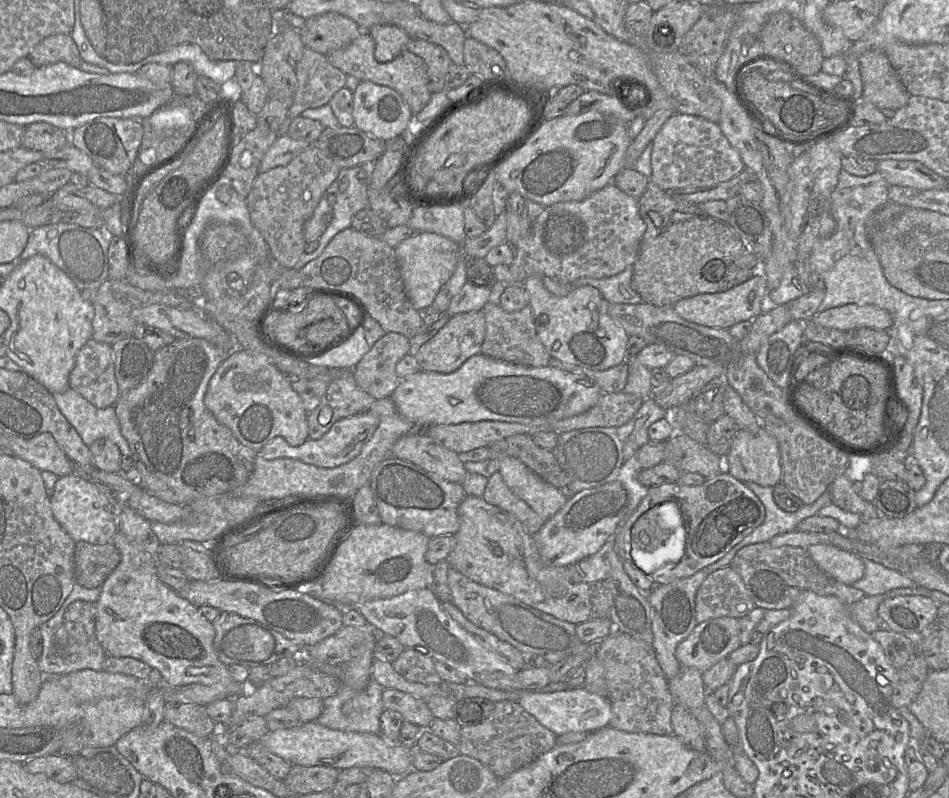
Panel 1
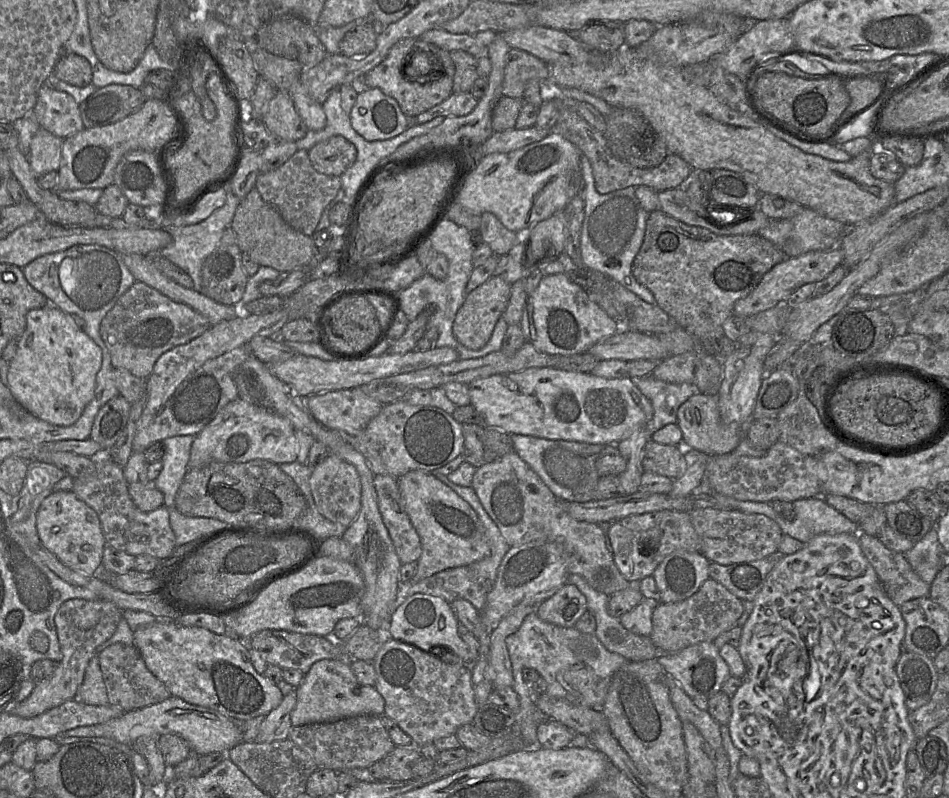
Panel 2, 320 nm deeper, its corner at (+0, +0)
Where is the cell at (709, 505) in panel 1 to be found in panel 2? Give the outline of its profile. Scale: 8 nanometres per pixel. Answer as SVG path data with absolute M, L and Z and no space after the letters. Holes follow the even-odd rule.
M661 510L632 514L606 526L614 563L621 575L631 584L651 576L663 559L675 550L700 552L702 540L695 531L689 512Z

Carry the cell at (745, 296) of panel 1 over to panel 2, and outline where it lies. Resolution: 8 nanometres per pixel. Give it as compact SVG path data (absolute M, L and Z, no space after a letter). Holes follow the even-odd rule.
M839 247L825 251L811 251L797 257L786 257L762 277L750 294L735 303L732 314L747 318L771 309L778 303L785 302L801 286L823 280L842 262L843 252Z

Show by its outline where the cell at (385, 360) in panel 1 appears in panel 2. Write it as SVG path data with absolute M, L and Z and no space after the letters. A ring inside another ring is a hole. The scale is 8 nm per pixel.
M360 387L310 395L305 402L321 425L345 437L360 434L384 406L366 395Z

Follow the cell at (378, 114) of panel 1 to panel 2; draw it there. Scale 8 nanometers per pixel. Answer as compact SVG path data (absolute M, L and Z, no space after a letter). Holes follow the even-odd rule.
M369 88L358 94L350 112L353 129L368 141L391 139L409 127L409 118L402 112L398 102L379 88Z

